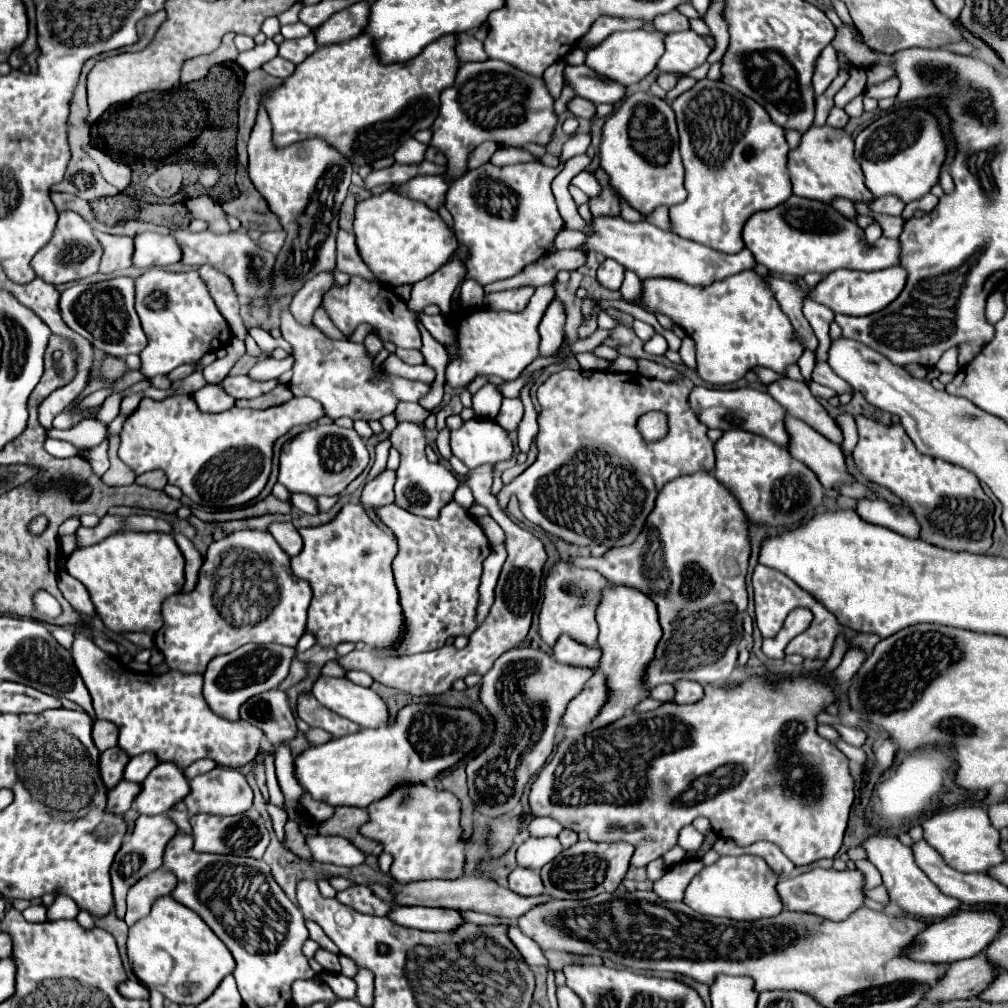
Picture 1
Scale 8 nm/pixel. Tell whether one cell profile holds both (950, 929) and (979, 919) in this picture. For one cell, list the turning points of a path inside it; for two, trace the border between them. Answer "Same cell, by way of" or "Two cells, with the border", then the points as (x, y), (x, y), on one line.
Same cell, by way of (965, 927)

